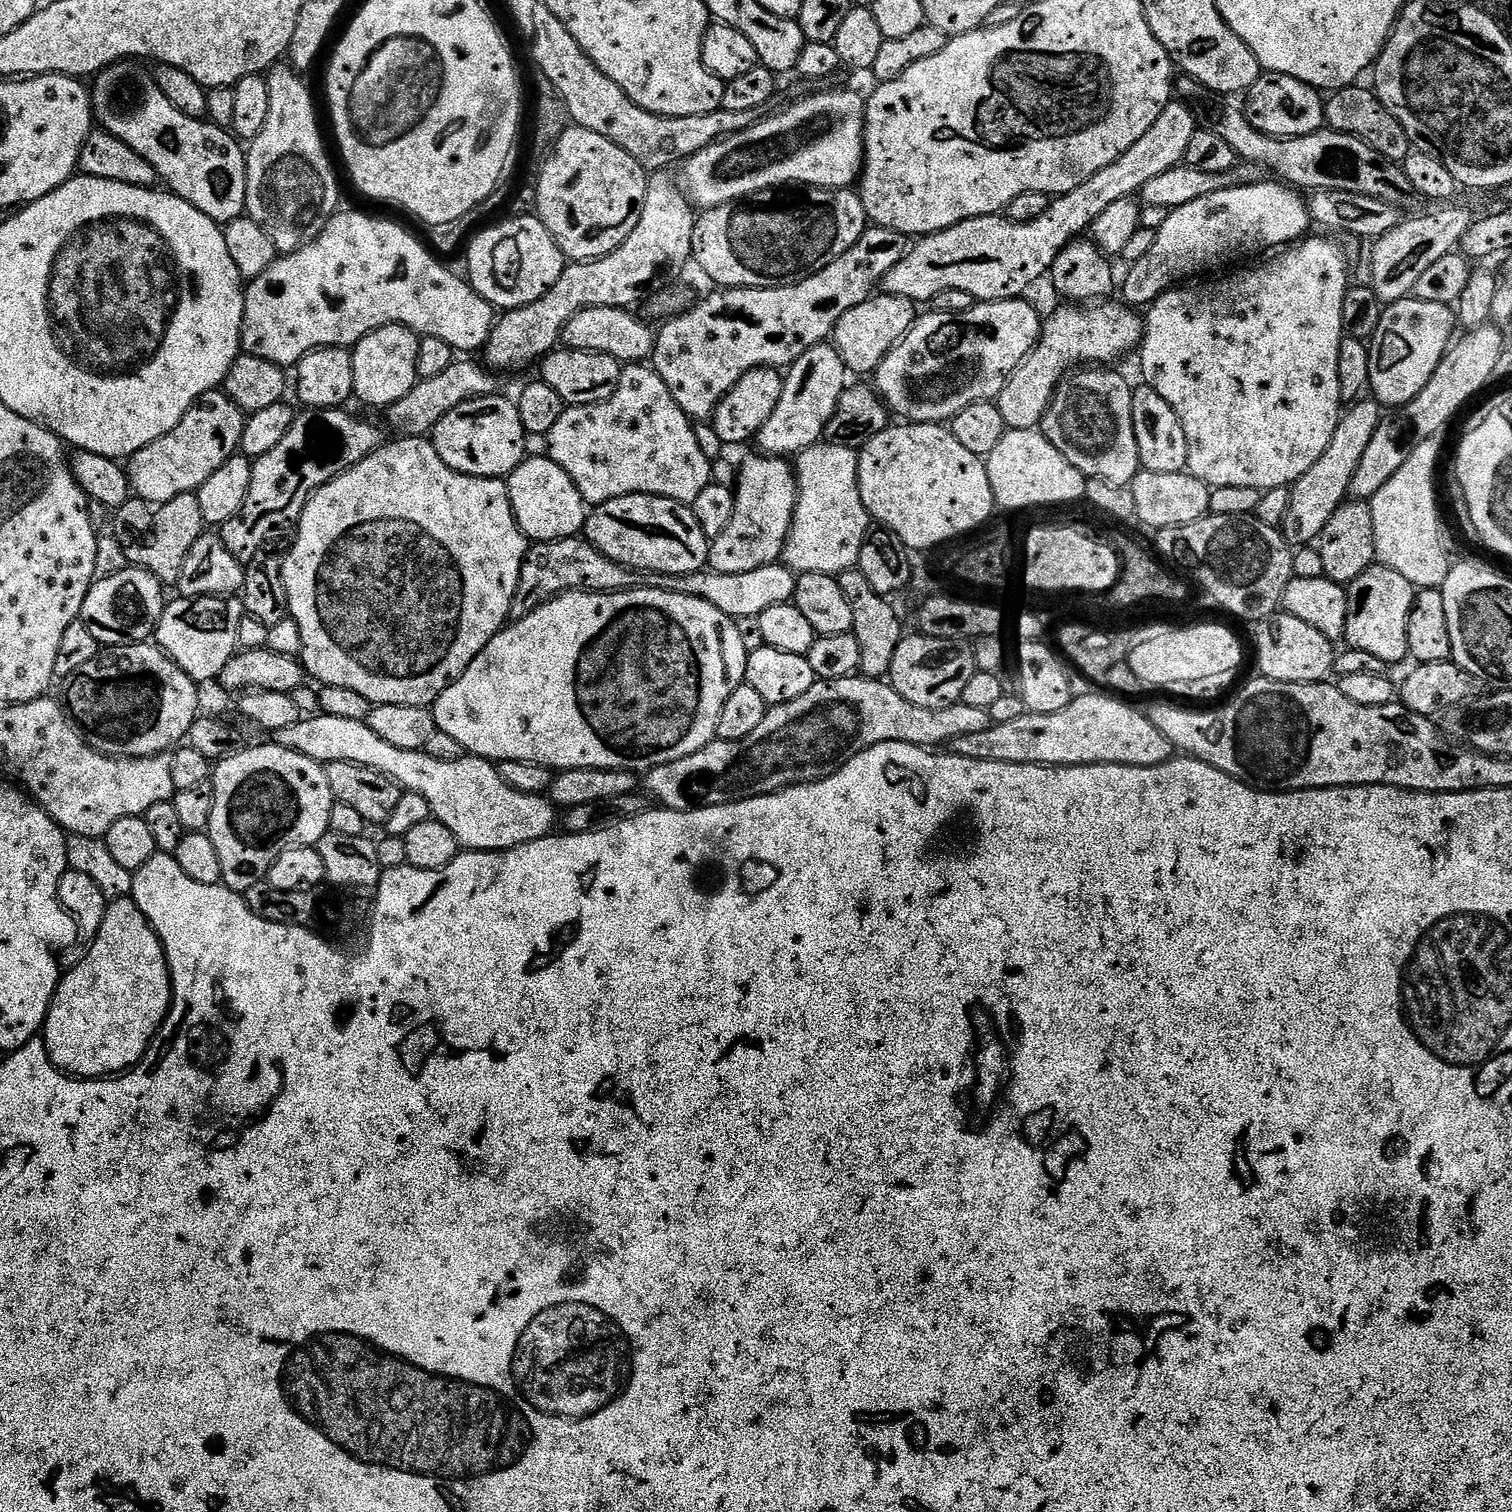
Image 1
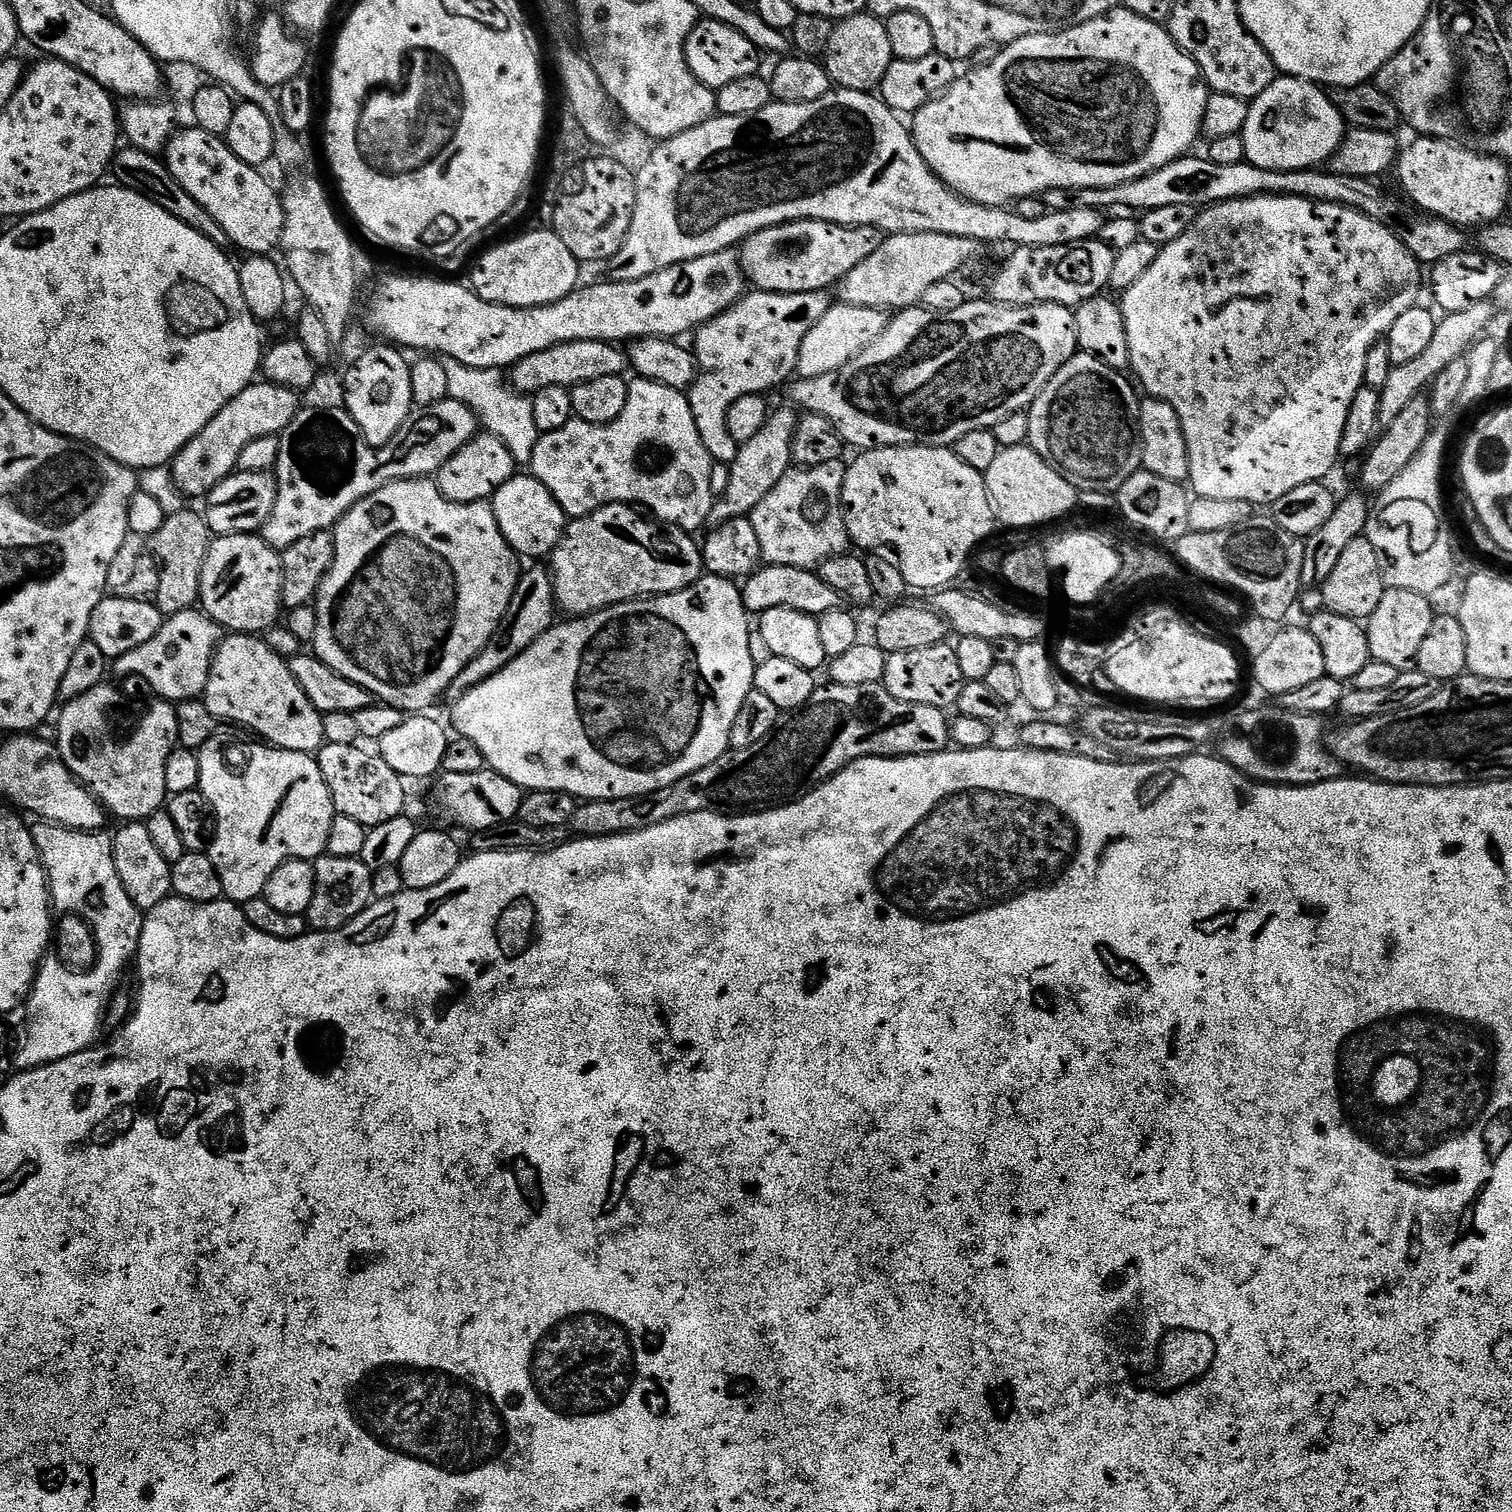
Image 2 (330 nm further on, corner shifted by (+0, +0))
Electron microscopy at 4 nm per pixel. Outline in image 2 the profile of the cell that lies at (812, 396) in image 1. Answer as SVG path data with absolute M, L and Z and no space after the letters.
M791 407L788 408L780 408L777 412L775 409L769 415L766 426L758 430L758 435L750 438L750 442L737 447L736 457L730 465L729 472L732 473L728 476L728 489L724 492L724 501L721 504L720 501L713 503L708 515L709 529L721 528L731 520L751 517L758 502L762 502L762 498L766 498L766 494L770 494L770 490L774 490L774 486L778 486L778 482L788 473L789 468L793 467L792 439L798 416Z

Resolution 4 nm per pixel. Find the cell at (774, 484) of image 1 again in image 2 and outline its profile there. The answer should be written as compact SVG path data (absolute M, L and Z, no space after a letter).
M705 574L689 588L671 592L665 596L629 598L624 604L615 604L601 612L589 616L565 619L565 624L557 623L536 639L530 647L510 666L498 670L486 682L474 686L463 698L455 701L452 707L452 724L459 735L466 737L478 750L482 750L487 767L491 771L510 778L520 788L528 792L550 790L565 792L568 796L585 800L613 800L614 798L634 798L645 796L654 790L662 790L686 774L718 762L730 748L730 730L734 730L734 718L746 702L746 694L754 691L756 663L750 658L750 613L744 607L744 598L739 587L731 579Z

